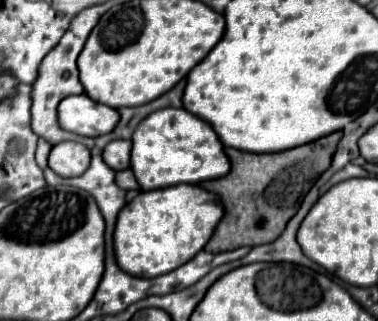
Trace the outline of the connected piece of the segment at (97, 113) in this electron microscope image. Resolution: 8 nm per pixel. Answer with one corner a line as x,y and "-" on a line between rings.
70,95
58,107
62,129
84,137
98,137
110,133
120,121
118,111
92,101
88,95

